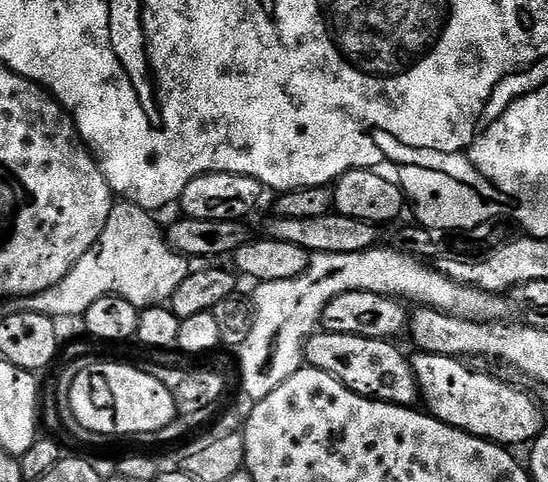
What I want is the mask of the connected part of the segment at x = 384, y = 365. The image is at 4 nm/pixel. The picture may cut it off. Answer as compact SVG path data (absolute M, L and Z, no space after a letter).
M323 329L317 331L317 335L316 332L309 334L302 347L303 362L307 366L330 373L330 377L367 399L394 403L398 407L412 407L420 399L420 386L416 383L409 356L404 356L395 347L395 342L354 337L346 333L330 333Z

